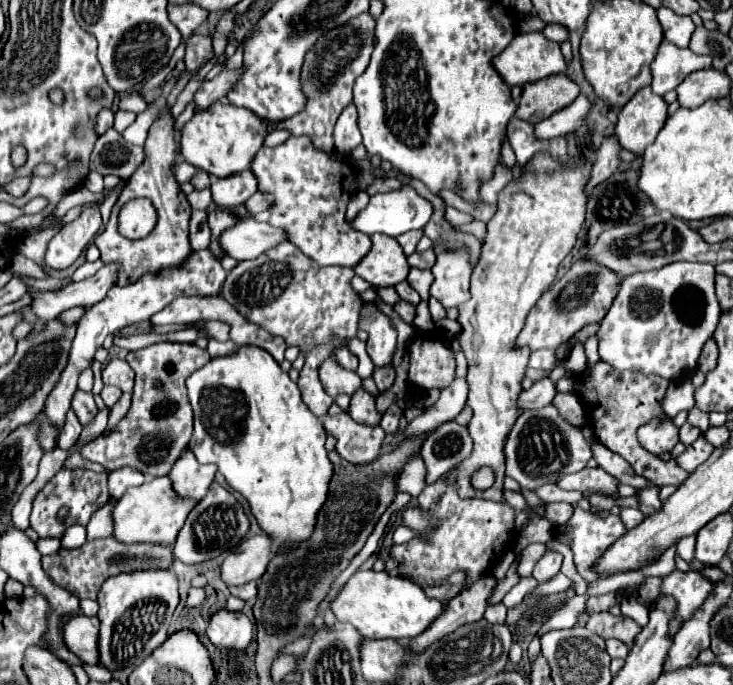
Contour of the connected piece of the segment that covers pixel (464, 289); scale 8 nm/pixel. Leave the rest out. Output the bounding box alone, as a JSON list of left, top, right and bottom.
[430,249,472,309]

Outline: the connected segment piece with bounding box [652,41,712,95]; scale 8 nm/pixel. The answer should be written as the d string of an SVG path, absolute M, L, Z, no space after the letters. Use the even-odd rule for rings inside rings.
M664 41L652 63L652 89L656 91L656 95L664 95L676 89L686 75L708 69L710 65L710 55L696 55L690 49L682 49Z

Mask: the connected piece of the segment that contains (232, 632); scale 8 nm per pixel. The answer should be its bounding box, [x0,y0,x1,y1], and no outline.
[208,609,252,649]

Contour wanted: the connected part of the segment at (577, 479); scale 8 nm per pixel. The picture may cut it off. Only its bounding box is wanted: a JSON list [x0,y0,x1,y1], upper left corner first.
[556,467,618,495]

